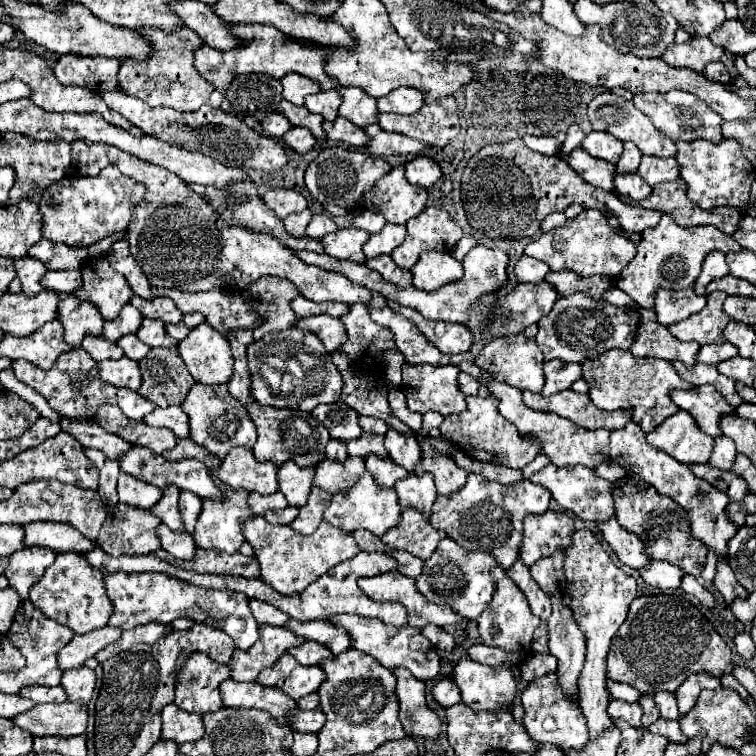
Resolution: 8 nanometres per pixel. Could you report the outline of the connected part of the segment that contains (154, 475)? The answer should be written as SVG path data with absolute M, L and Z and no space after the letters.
M133 446L125 456L121 456L119 466L121 466L123 472L127 472L127 474L131 474L135 478L147 480L149 484L155 484L159 488L165 488L169 484L175 484L181 490L189 490L189 492L197 494L199 498L215 498L215 500L221 500L221 492L213 484L207 466L203 462L199 462L199 460L179 460L179 462L171 462L171 460L165 460L163 456L151 452L149 448Z

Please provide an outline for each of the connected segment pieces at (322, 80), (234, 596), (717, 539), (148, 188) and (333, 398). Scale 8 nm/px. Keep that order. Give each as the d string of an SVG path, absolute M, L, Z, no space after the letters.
M227 24L227 26L231 28L231 32L235 32L235 36L239 36L239 40L243 40L243 48L231 48L227 52L221 52L203 44L199 46L199 50L195 50L195 68L209 84L215 86L215 90L225 92L233 82L233 78L241 74L269 74L273 78L281 78L289 72L299 72L319 82L321 90L339 88L339 84L335 84L335 80L331 80L323 70L327 58L325 50L293 44L271 26L259 26L259 24Z
M113 572L105 576L105 590L109 600L113 602L113 614L109 618L109 626L119 626L121 630L131 630L135 626L147 624L147 622L163 622L171 624L175 618L185 616L199 624L207 624L213 628L219 628L227 632L235 648L247 650L255 640L259 638L259 624L255 622L251 610L249 610L249 598L241 592L233 590L211 590L193 586L185 580L173 578L173 576L159 576L153 572Z
M629 422L621 430L611 432L611 460L623 466L629 476L641 476L645 482L655 486L663 496L673 498L689 514L691 534L703 544L715 548L717 556L727 554L727 540L735 536L739 526L727 518L725 510L729 506L729 498L725 496L725 492L719 492L713 484L707 484L707 480L699 480L689 470L689 466L679 464L671 456L667 456L667 452L649 446L645 442L645 432L633 422Z
M81 140L71 142L71 166L67 168L69 176L97 176L111 162L131 180L145 186L143 200L133 208L131 224L127 228L127 240L131 254L147 274L153 286L177 288L187 292L219 288L223 278L233 278L233 291L241 292L251 282L257 282L261 276L277 276L291 280L305 298L315 302L339 300L347 304L371 300L373 290L353 284L349 278L337 272L327 272L323 268L305 264L299 256L285 248L279 240L267 234L253 234L241 226L225 224L209 206L209 202L195 194L187 182L179 176L167 172L165 168L147 164L137 156L131 156L109 144L85 144Z
M297 324L283 332L265 334L261 340L247 346L247 360L251 374L251 396L263 406L313 412L315 406L337 402L341 396L343 382L331 354L313 332L307 332Z

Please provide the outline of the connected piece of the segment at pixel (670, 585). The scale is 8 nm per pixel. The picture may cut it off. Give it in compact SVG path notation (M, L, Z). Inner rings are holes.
M653 560L647 568L639 568L639 574L647 584L663 590L677 590L683 580L683 572L677 566L659 560Z

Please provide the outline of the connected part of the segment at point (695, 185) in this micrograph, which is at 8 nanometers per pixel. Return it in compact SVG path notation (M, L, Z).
M695 140L695 142L677 142L677 162L681 164L681 178L687 182L687 196L703 210L713 210L717 206L739 206L745 208L749 200L749 188L755 180L753 166L749 170L749 160L743 156L741 146L737 140L721 140L719 144L711 144L707 140Z

